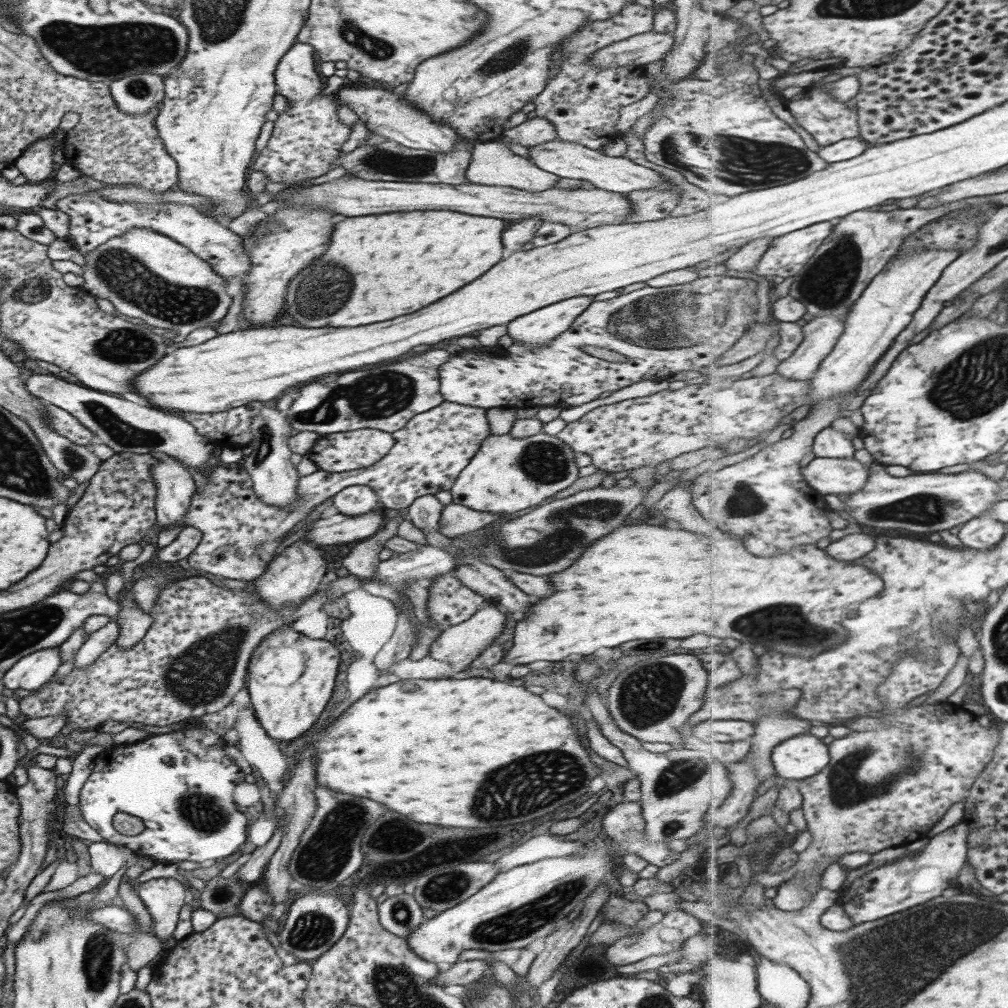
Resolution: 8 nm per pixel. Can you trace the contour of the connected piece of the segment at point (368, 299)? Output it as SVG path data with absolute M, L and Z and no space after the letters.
M411 210L411 212L393 212L393 214L371 214L371 216L359 216L359 218L345 218L341 222L333 225L335 232L331 231L331 244L329 248L315 258L315 262L301 269L287 283L286 293L284 294L284 311L294 318L294 323L303 328L321 328L321 326L363 326L363 324L371 324L371 322L381 322L381 320L391 320L403 314L411 314L455 290L459 290L461 286L469 284L471 280L475 280L477 276L481 276L483 272L487 272L491 266L501 260L501 250L503 250L500 241L504 224L501 219L491 218L488 216L469 216L469 214L459 214L459 212L451 212L451 210Z

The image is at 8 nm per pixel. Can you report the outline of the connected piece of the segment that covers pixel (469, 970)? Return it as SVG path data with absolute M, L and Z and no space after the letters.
M489 960L456 961L449 967L440 967L432 983L444 987L452 984L469 987L489 965Z

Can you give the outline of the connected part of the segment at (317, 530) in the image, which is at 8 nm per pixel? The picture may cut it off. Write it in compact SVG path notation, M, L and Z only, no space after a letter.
M373 511L354 517L336 513L328 518L317 519L303 538L319 546L358 542L375 534L383 521L381 514Z

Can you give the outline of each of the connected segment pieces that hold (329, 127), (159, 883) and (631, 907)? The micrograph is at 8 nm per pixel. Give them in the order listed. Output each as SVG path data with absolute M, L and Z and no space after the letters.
M295 41L279 59L274 70L276 94L285 98L288 109L274 120L267 144L252 160L250 170L264 172L268 182L299 182L315 178L331 169L332 160L339 154L341 144L347 140L351 126L338 121L338 100L332 95L319 95L323 84L313 65L313 47Z
M155 878L137 886L137 897L150 914L151 932L162 942L171 940L184 903L183 884L173 878Z
M614 897L607 898L599 912L603 912L602 923L609 921L621 926L633 926L648 910L648 906L642 901L629 902L622 897Z

